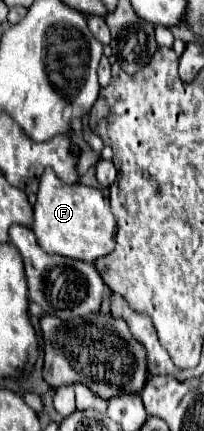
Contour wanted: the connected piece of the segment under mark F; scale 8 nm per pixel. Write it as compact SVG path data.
M47 168L39 182L31 230L35 232L37 242L47 252L61 254L73 260L95 262L97 258L113 252L117 224L101 190L85 184L67 184L51 168Z

